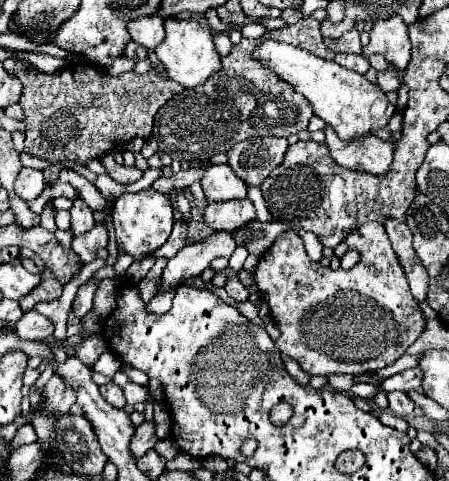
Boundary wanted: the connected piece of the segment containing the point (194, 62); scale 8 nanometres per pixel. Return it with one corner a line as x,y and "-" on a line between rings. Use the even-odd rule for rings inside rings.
167,18
165,30
167,30
167,38
155,48
155,54
165,64
169,78
173,82
181,84
183,88
195,88
199,84
205,84
211,74
221,70
221,56
215,50
213,34
209,28
205,28
203,24
199,24
195,20

